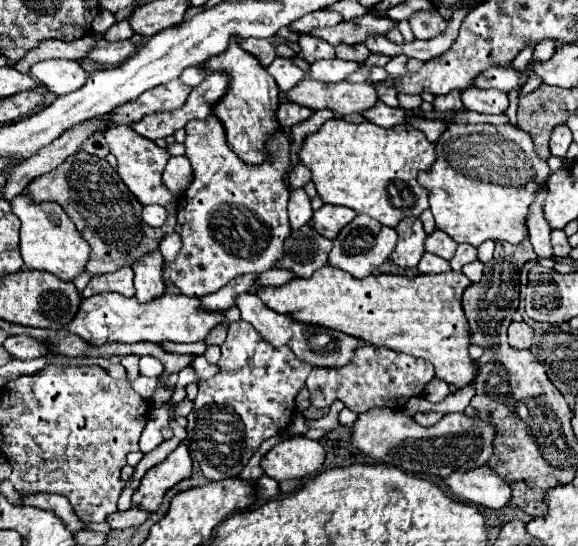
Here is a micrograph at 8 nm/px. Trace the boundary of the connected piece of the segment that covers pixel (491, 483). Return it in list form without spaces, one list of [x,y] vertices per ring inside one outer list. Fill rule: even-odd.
[[[488,465],[466,473],[452,473],[444,483],[458,499],[488,509],[502,509],[512,497],[510,485]]]

